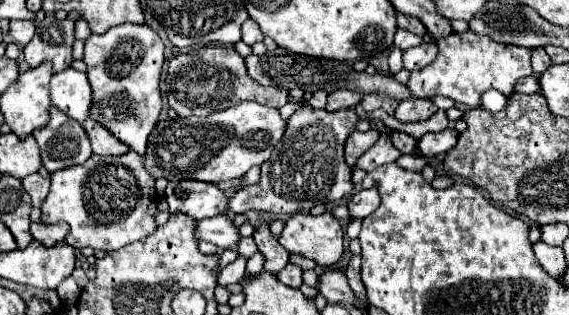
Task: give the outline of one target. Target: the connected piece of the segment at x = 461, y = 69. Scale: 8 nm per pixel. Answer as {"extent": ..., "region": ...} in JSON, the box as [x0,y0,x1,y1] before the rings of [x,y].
{"extent":[407,31,533,107],"region":[[[473,31],[453,33],[447,39],[439,39],[437,47],[439,47],[437,59],[429,67],[411,73],[407,87],[415,93],[415,97],[429,99],[435,95],[443,95],[467,107],[479,107],[483,91],[497,89],[509,97],[513,91],[513,83],[533,73],[531,51],[527,47],[497,43]]]}

